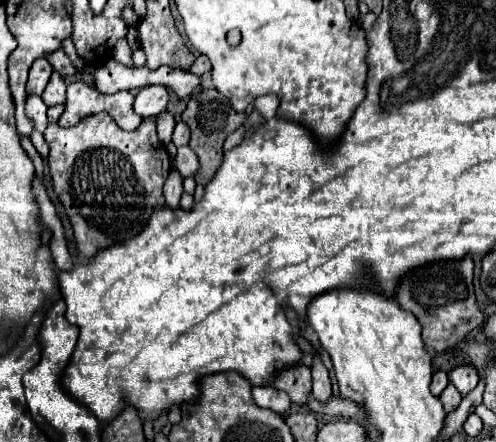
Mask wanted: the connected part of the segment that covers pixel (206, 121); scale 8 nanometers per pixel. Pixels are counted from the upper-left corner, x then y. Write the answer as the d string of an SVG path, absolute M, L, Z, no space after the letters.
M215 88L211 90L201 90L201 96L199 98L191 98L185 112L181 114L183 122L189 126L191 130L191 142L189 142L189 148L197 154L199 158L199 170L195 174L195 182L197 182L197 190L195 190L195 200L199 202L201 196L203 196L203 190L205 190L205 184L213 178L215 170L219 168L221 164L221 158L223 158L223 142L225 138L237 130L243 120L245 120L245 112L235 112L229 104L229 100L219 94Z

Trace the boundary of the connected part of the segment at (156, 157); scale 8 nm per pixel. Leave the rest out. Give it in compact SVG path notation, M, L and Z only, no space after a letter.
M99 112L81 120L81 124L75 124L73 128L61 128L59 124L49 124L43 136L45 142L49 144L47 164L49 164L51 184L59 202L67 212L67 218L73 226L77 250L83 256L93 258L99 250L139 234L147 224L149 216L153 214L153 206L165 202L163 184L173 166L165 144L157 138L155 118L145 118L137 130L127 132L117 128L117 122L107 112Z

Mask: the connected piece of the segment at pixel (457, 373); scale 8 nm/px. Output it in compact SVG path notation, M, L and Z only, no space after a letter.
M459 364L459 366L455 366L449 372L449 380L465 396L465 394L469 394L477 386L479 374L477 374L477 370L471 364Z

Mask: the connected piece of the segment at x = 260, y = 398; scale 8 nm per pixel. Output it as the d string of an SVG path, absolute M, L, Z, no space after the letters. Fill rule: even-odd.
M255 386L253 388L253 398L261 408L269 408L273 412L285 414L291 406L291 400L285 392L273 388L273 386Z

